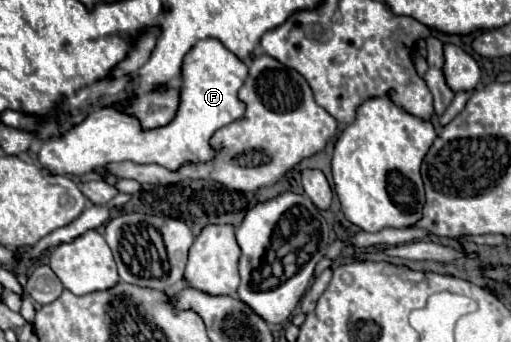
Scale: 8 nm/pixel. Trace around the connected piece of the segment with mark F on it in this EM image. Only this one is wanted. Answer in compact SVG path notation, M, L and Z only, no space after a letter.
M214 38L200 40L188 52L188 58L184 58L180 110L168 126L140 130L140 122L136 122L136 118L128 118L108 106L96 108L88 112L88 118L82 124L74 126L60 138L46 138L38 152L38 164L56 176L84 176L88 172L100 172L112 162L160 164L170 172L178 172L188 162L214 162L220 150L210 144L210 138L220 128L240 120L246 112L246 104L238 98L238 90L242 88L246 76L248 66L220 42Z

